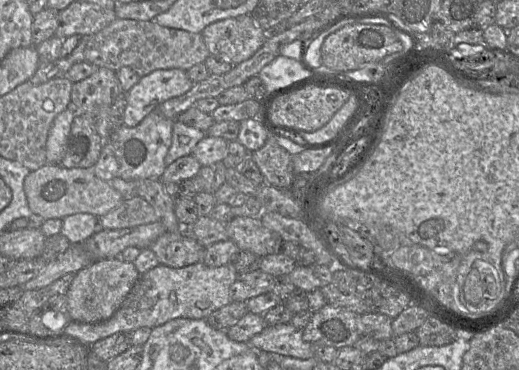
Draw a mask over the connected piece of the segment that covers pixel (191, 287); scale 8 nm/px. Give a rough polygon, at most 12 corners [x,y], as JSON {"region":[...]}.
{"region":[[231,263],[159,264],[120,308],[62,334],[86,350],[116,333],[205,319],[231,302]]}

